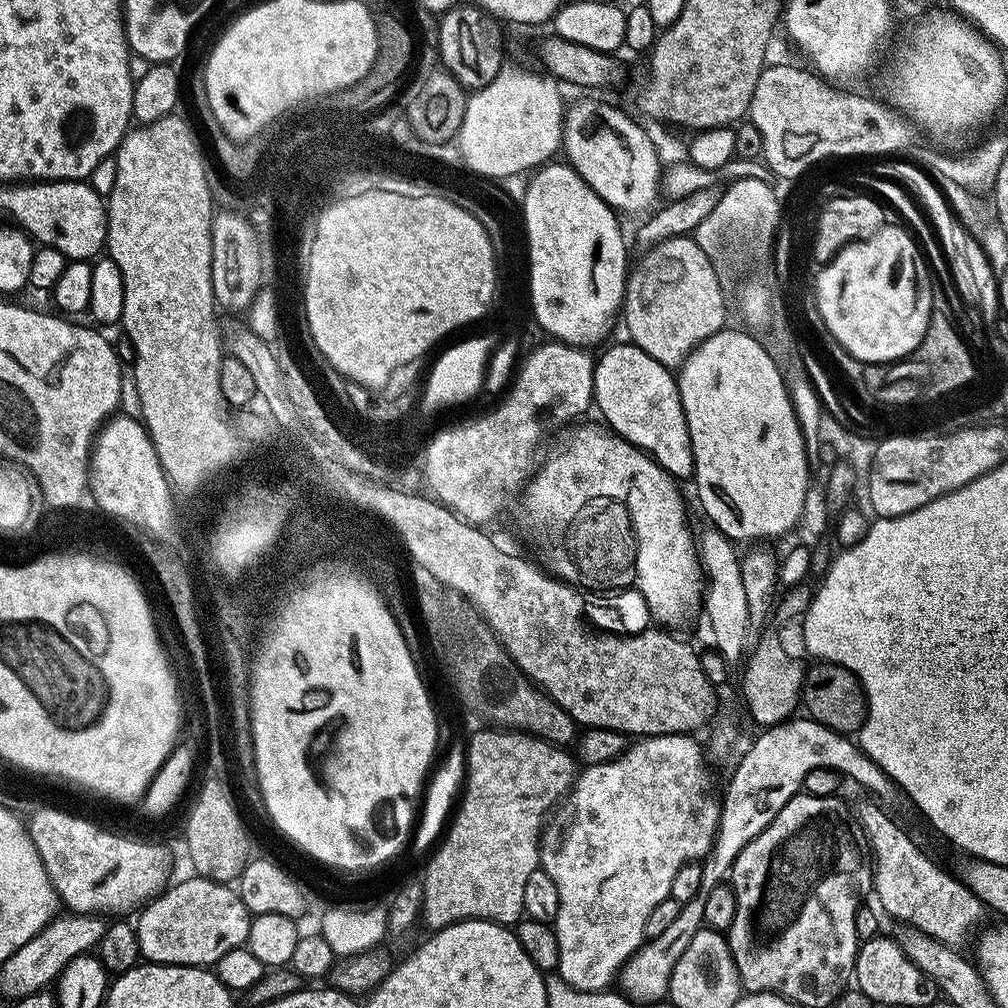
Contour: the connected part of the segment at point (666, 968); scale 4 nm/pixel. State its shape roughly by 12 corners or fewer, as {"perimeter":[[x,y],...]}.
{"perimeter":[[683,905],[618,977],[635,1005],[668,997],[673,968],[695,945],[706,908]]}

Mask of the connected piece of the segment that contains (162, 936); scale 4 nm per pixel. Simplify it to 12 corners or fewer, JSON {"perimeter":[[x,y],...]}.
{"perimeter":[[190,877],[136,922],[152,964],[212,968],[248,943],[239,891]]}

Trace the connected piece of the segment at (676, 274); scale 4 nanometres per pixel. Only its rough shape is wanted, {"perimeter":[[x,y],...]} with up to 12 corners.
{"perimeter":[[696,238],[643,253],[622,320],[679,370],[725,331],[722,277]]}

